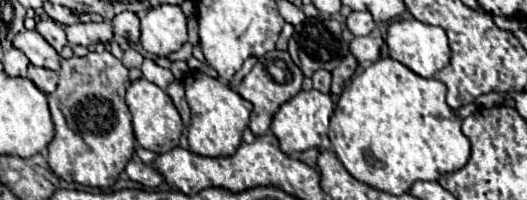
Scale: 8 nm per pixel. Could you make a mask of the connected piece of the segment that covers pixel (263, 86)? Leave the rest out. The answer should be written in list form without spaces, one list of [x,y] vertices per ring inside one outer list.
[[[276,49],[272,53],[266,53],[262,59],[258,59],[258,63],[252,67],[252,71],[242,79],[238,87],[238,93],[254,105],[250,115],[250,125],[248,125],[254,135],[264,135],[268,131],[278,107],[302,91],[302,79],[304,79],[302,71],[286,51]]]

